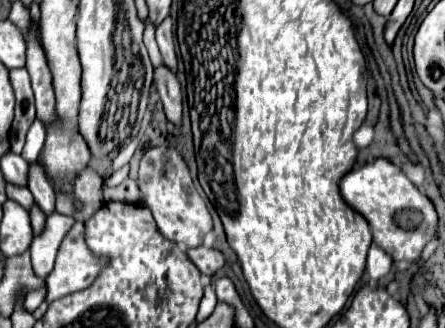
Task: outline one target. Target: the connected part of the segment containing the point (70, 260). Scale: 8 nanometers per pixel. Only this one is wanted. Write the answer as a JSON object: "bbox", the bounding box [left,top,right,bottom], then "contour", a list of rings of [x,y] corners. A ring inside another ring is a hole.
{"bbox":[45,222,103,304],"contour":[[[75,222],[61,242],[55,268],[45,278],[45,302],[51,304],[61,296],[69,296],[73,292],[89,288],[101,268],[103,262],[95,258],[83,242],[83,222]]]}

